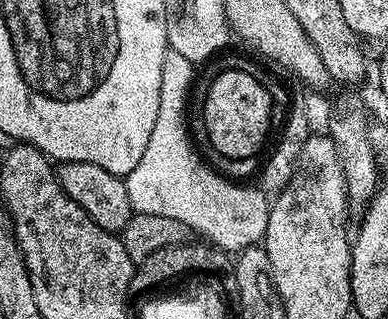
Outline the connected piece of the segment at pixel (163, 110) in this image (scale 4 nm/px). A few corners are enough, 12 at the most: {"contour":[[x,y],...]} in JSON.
{"contour":[[163,56],[159,116],[124,175],[134,211],[226,252],[264,239],[270,199],[189,143],[195,63]]}

